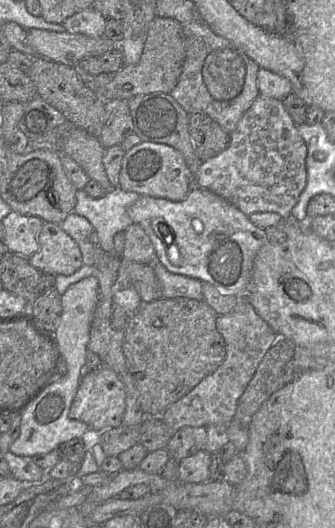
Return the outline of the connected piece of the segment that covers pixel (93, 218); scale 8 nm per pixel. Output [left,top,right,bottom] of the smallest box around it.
[74,187,139,253]

